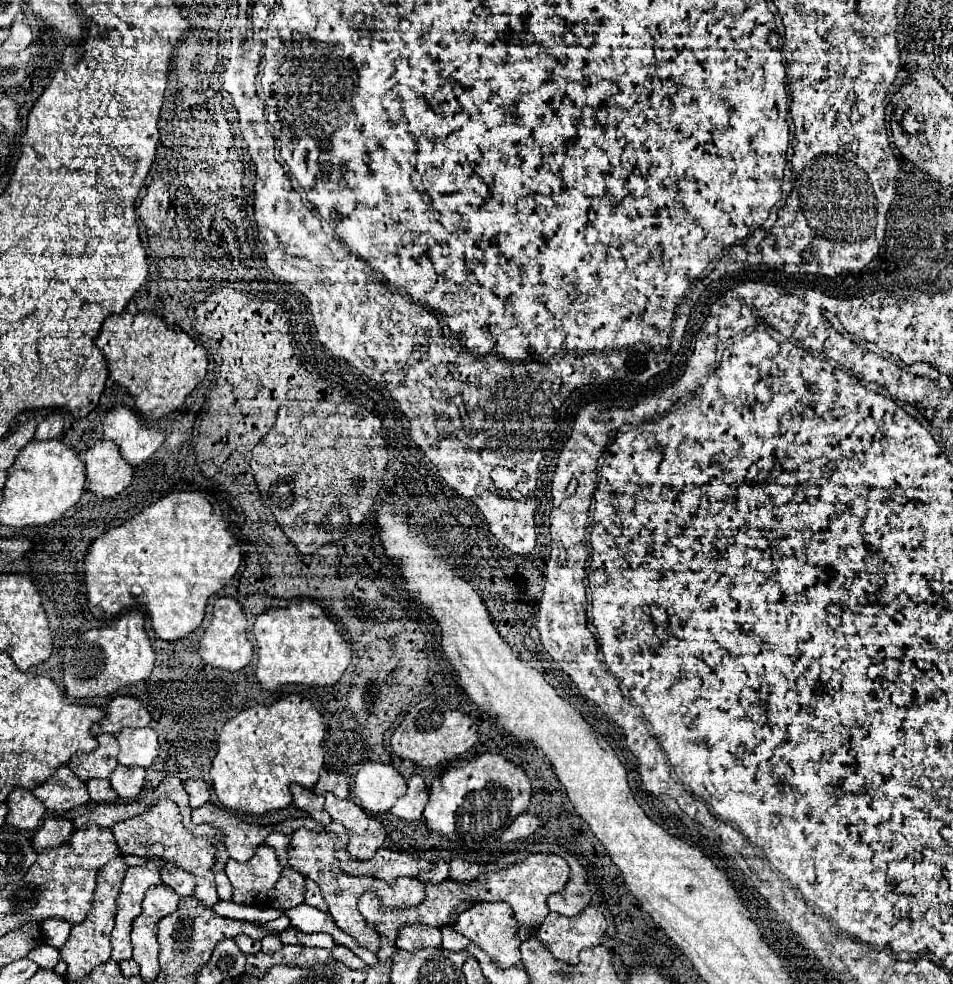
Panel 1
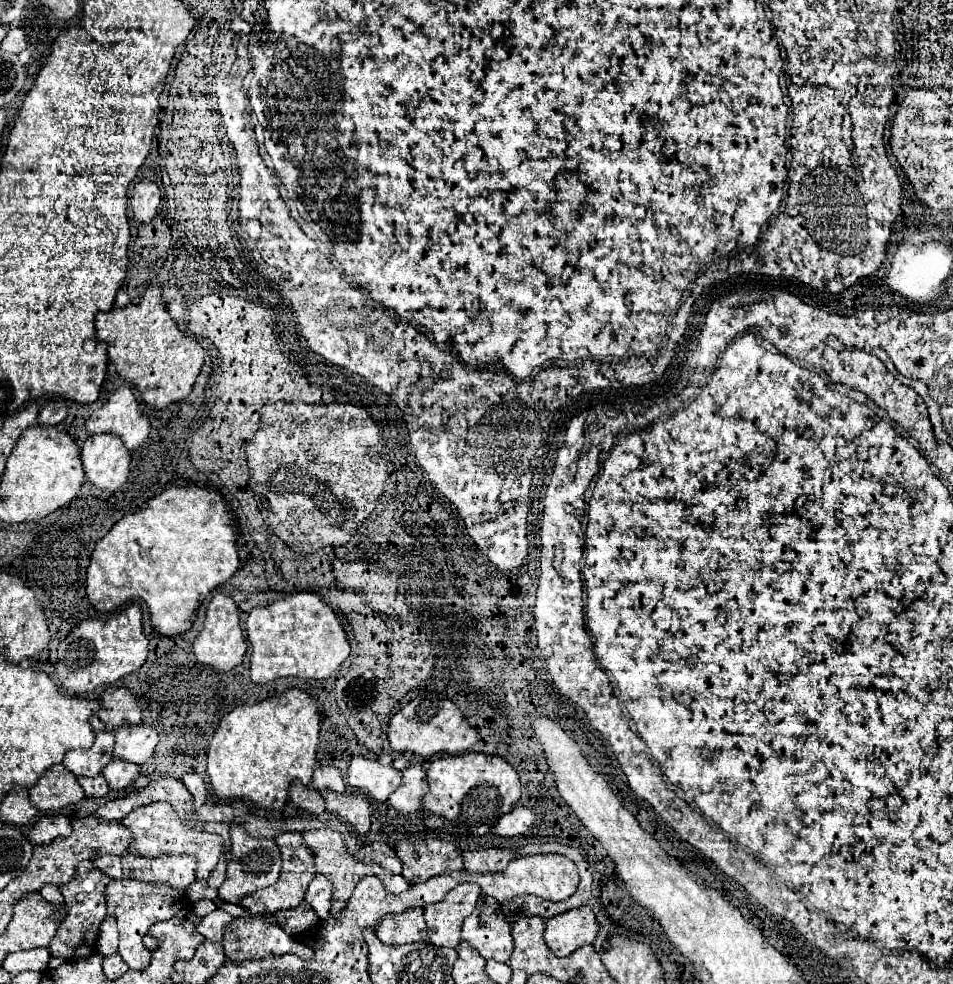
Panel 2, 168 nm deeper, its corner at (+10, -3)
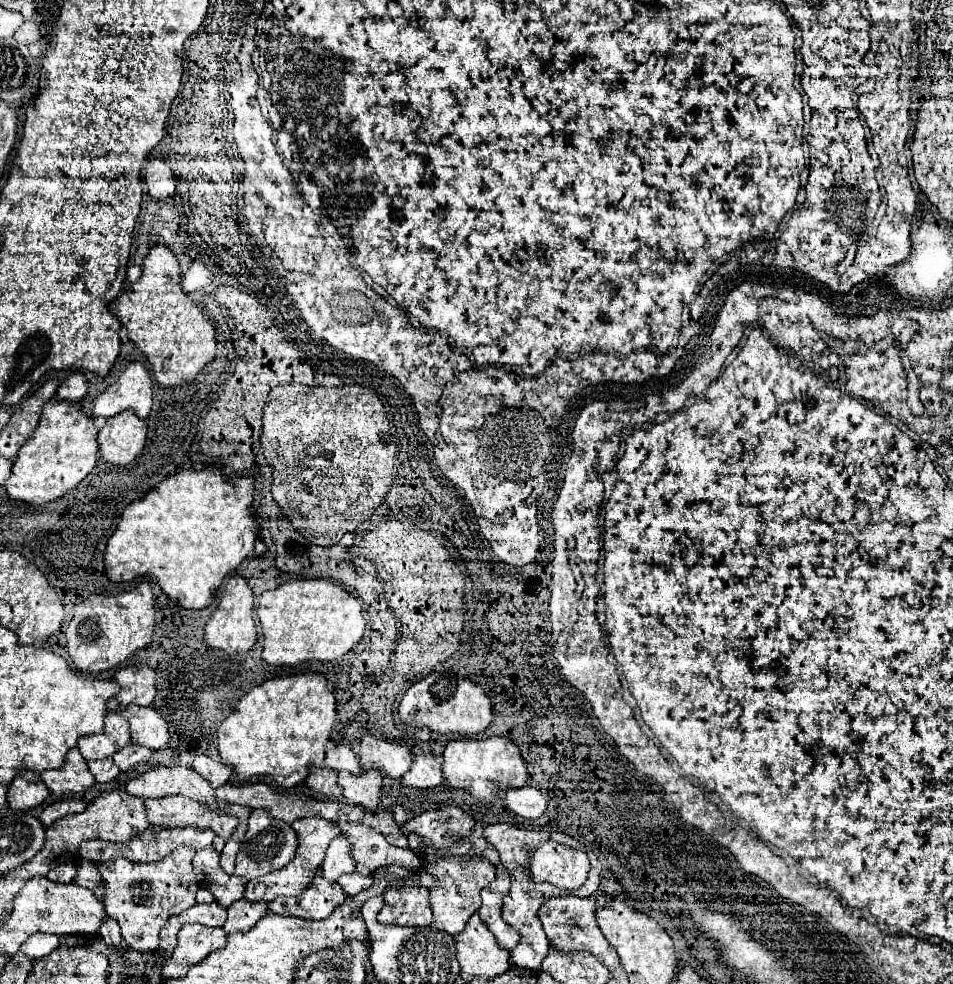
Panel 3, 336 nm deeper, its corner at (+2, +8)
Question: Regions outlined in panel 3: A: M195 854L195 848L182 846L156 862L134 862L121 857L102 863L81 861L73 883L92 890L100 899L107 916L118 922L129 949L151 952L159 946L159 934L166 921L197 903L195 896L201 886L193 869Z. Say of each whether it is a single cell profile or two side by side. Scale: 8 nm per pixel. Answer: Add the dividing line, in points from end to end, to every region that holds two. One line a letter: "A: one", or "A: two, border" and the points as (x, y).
A: two, border (97, 863), (99, 880), (104, 889), (100, 900)

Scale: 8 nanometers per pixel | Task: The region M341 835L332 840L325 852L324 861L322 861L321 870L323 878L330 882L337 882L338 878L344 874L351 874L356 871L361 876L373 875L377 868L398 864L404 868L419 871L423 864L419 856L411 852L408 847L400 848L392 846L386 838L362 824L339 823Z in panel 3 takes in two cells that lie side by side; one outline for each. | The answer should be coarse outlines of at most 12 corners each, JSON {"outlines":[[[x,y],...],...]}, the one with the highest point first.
{"outlines":[[[339,823],[352,844],[357,874],[398,864],[416,871],[423,861],[392,846],[364,823]],[[337,836],[321,865],[323,878],[337,882],[355,872],[352,844]]]}

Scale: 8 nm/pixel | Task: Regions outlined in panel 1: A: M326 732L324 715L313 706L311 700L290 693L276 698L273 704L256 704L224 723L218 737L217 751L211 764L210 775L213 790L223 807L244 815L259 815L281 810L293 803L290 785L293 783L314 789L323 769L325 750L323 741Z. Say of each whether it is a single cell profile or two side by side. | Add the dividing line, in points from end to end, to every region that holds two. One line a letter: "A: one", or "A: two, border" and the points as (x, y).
A: one

